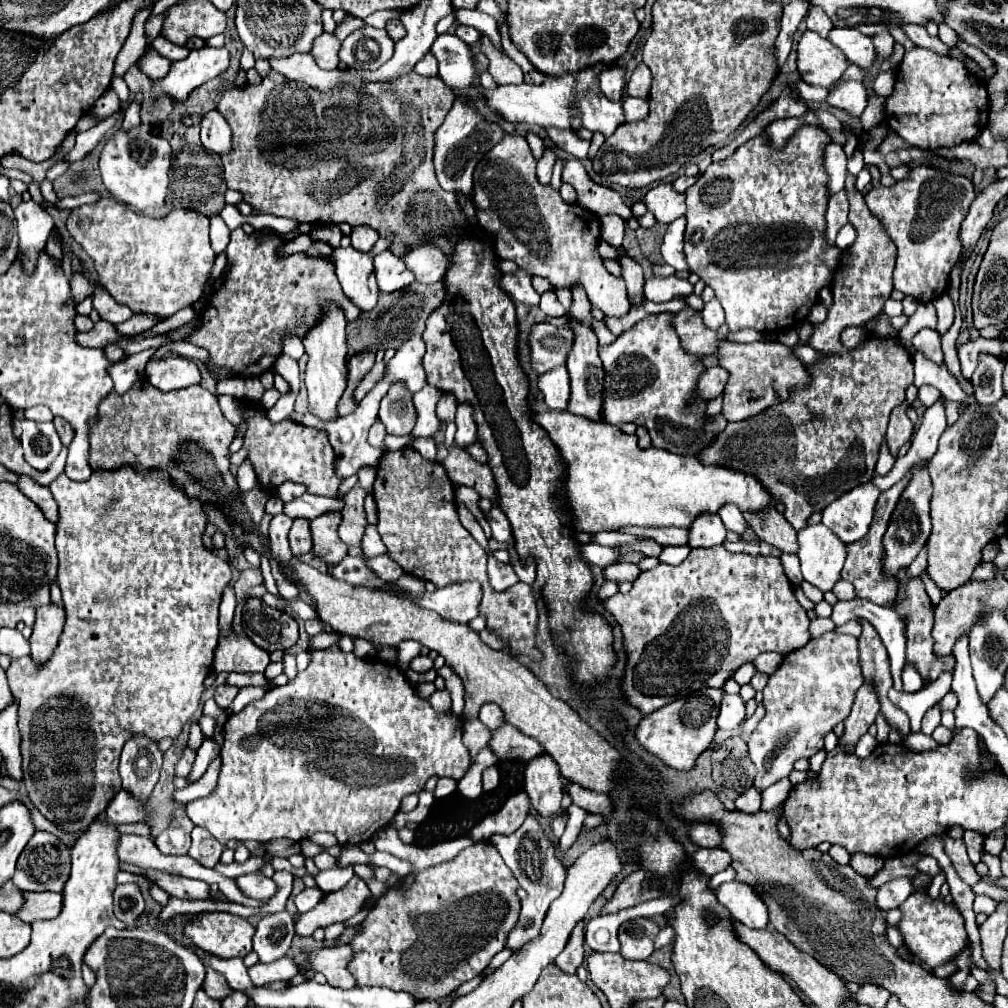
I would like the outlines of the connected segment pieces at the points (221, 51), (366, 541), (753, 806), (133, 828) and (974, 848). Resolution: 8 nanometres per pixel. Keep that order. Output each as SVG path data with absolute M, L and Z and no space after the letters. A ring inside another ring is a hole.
M201 48L191 50L187 58L171 62L167 76L153 80L151 96L169 96L173 104L183 104L187 96L205 84L207 80L219 76L229 66L229 52L225 48Z
M371 524L367 527L365 532L365 538L363 538L363 544L361 544L361 550L367 558L373 558L373 556L383 556L387 554L387 548L385 544L381 542L381 536L377 531L377 524Z
M749 788L747 792L743 792L737 800L735 800L735 806L737 810L741 812L747 812L747 814L753 814L761 808L761 790L759 788Z
M142 823L117 825L117 830L121 834L135 834L150 837L150 828Z
M966 830L963 839L966 839L966 843L970 843L967 846L967 852L969 852L969 860L973 864L977 864L981 860L981 848L983 848L983 836L975 830Z

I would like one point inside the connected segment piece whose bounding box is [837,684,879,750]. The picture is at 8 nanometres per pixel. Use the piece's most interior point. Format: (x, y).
(865, 710)

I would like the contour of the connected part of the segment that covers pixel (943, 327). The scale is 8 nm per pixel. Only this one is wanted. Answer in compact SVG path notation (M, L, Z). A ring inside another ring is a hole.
M943 292L939 298L933 300L933 306L937 308L937 318L939 318L937 332L939 332L939 334L945 334L945 332L951 328L951 324L953 324L955 304L953 304L953 300L947 296L947 292Z

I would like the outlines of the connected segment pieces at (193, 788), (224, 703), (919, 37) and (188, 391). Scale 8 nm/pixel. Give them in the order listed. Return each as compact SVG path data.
M217 756L217 758L209 764L207 772L205 772L199 780L195 780L195 782L189 784L187 788L175 792L175 800L187 804L187 802L191 802L191 800L195 800L195 798L203 798L203 796L207 796L211 790L217 788L219 770L221 770L221 758Z
M221 684L217 690L215 690L215 702L221 706L221 708L229 708L229 704L233 702L233 698L237 696L239 688L231 686L231 684Z
M903 24L901 28L903 28L903 32L911 38L911 42L913 42L915 46L925 46L925 48L935 50L937 54L949 56L949 48L943 46L943 42L941 42L939 38L931 38L931 36L925 32L923 26L919 26L919 24Z
M141 378L131 386L131 390L125 396L109 394L109 398L101 402L101 418L97 420L97 426L93 426L93 434L91 434L91 462L89 464L93 468L105 468L105 470L117 468L123 464L137 466L139 470L165 468L169 470L173 480L185 488L185 492L191 498L201 498L203 502L217 504L219 496L229 496L227 502L221 506L225 514L229 516L229 520L233 522L233 532L235 532L237 542L241 546L251 544L255 550L261 552L263 546L257 534L257 524L265 514L265 502L269 500L269 494L265 494L261 486L255 486L253 490L249 490L249 494L241 494L237 490L237 480L229 468L229 444L233 442L233 438L235 438L235 428L223 418L215 394L207 392L201 386L161 392L149 386L145 378Z

